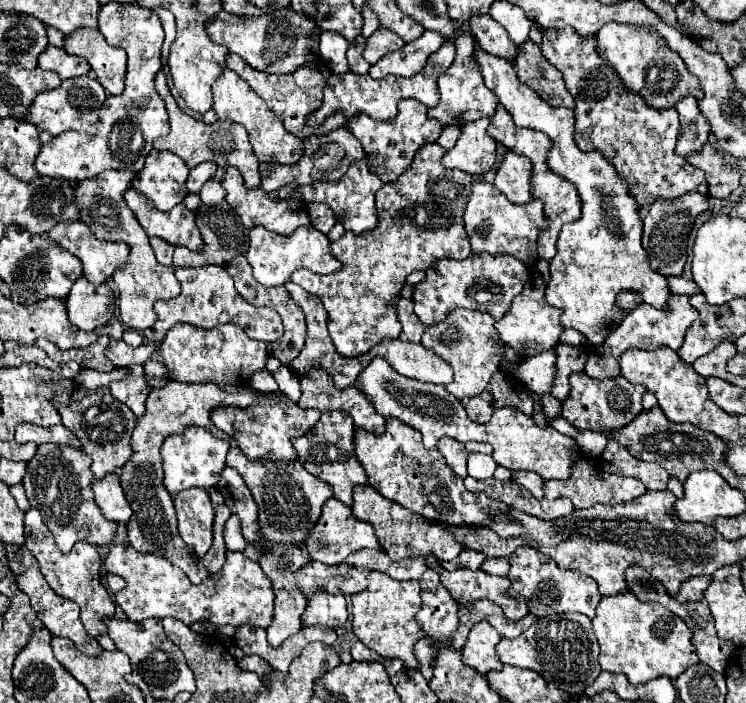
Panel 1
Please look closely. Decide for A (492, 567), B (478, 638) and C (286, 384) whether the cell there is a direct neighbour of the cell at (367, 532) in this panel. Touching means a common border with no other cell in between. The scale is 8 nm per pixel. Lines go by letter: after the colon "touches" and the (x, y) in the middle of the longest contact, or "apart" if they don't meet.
A: apart
B: apart
C: apart

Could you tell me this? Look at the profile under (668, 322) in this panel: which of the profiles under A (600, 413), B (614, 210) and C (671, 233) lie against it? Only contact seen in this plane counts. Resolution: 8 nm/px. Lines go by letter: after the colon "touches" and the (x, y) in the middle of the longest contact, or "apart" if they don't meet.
A: touches (599, 380)
B: touches (659, 309)
C: touches (681, 294)

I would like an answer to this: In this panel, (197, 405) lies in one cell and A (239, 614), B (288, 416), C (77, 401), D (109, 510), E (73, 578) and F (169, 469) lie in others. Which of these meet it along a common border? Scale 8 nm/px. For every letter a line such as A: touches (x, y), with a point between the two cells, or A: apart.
A: touches (170, 563)
B: touches (230, 405)
C: touches (130, 445)
D: touches (126, 498)
E: apart
F: touches (179, 433)

